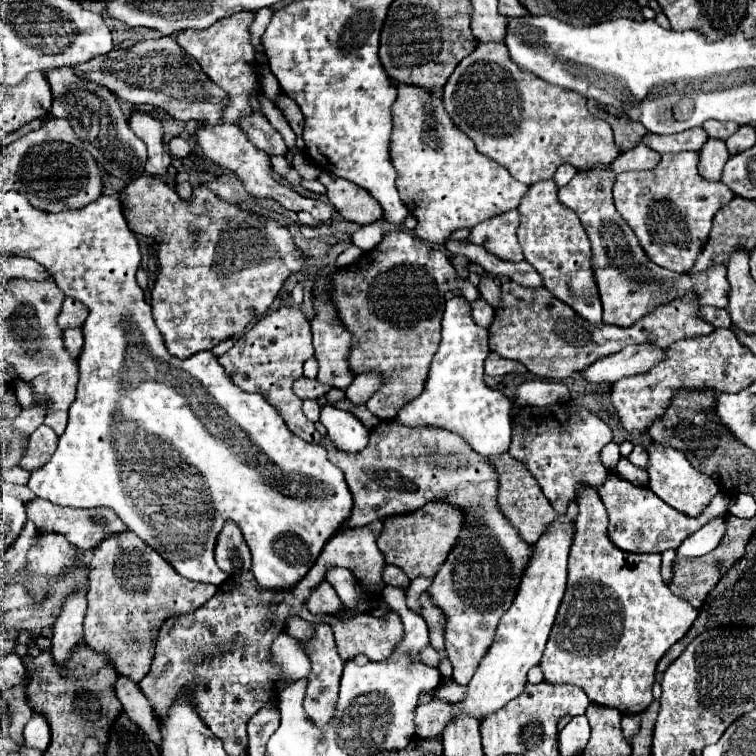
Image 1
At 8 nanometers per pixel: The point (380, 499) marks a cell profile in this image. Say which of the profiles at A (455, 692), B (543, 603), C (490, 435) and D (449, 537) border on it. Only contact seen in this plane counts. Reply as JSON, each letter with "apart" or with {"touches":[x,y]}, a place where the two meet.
{"A":{"touches":[458,683]},"B":{"touches":[503,614]},"C":{"touches":[443,429]},"D":{"touches":[424,505]}}

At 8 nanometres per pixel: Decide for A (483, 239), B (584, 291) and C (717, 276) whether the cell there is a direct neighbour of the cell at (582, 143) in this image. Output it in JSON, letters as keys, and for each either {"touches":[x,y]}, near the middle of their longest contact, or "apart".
{"A":"apart","B":{"touches":[540,181]},"C":{"touches":[592,167]}}

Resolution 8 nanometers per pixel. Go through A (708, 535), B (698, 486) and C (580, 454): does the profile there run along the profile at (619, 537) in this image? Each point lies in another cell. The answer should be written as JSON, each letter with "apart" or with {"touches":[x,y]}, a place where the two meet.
{"A":{"touches":[698,529]},"B":{"touches":[677,509]},"C":{"touches":[605,479]}}

